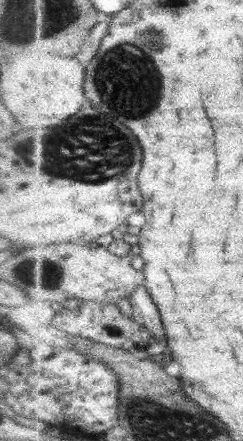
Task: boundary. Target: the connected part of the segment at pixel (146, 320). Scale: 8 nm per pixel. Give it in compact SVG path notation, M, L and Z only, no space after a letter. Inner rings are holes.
M145 285L138 287L128 300L132 307L134 321L144 326L150 332L151 338L160 338L160 340L167 338L158 305Z

